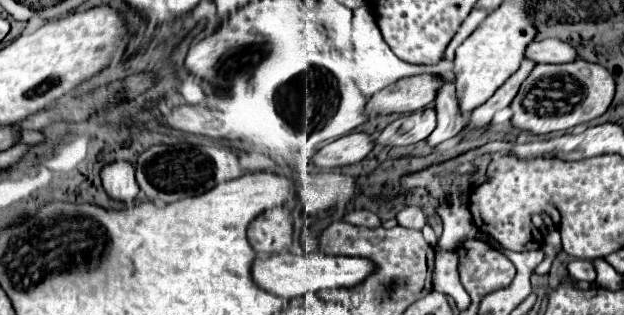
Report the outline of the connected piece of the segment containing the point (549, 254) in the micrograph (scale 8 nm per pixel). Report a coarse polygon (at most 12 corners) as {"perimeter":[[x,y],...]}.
{"perimeter":[[550,225],[544,237],[544,261],[536,273],[548,273],[562,249],[560,233]]}

